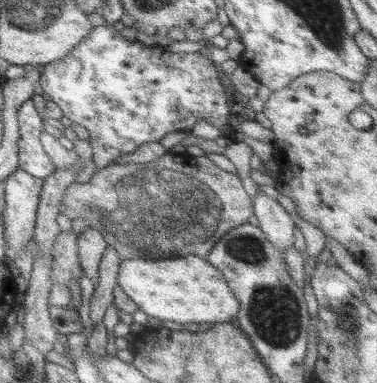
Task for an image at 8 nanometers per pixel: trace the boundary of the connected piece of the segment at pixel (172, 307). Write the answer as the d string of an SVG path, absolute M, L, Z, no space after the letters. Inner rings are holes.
M185 255L180 258L120 260L117 284L137 309L158 321L188 323L231 323L239 310L238 300L230 291L220 270L204 258Z

